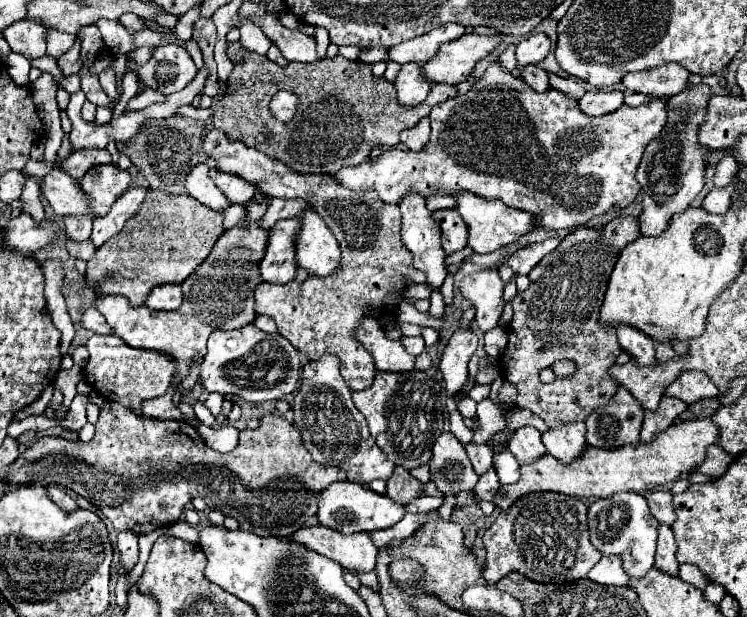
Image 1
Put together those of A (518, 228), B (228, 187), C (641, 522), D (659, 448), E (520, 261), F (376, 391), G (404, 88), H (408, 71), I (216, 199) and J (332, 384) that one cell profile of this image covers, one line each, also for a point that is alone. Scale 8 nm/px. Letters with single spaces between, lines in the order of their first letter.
A
B
C
D
E
F
G H
I
J

